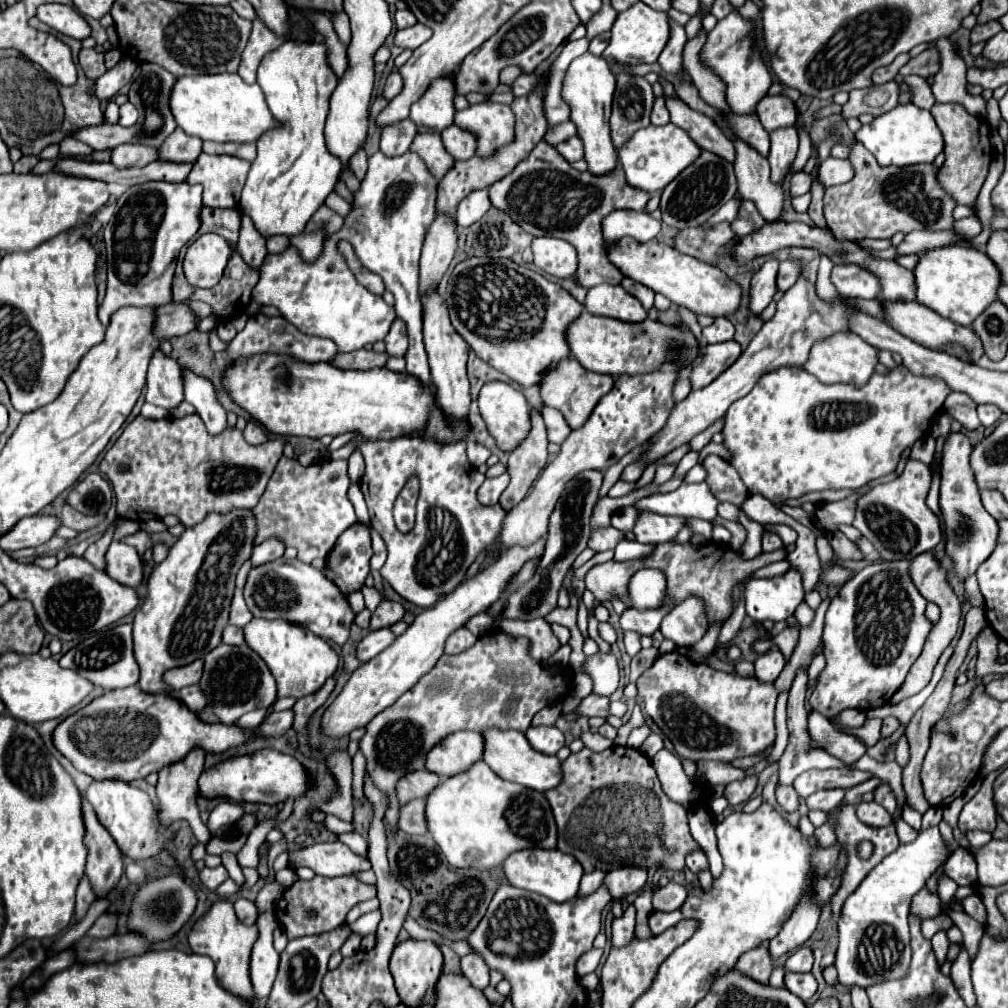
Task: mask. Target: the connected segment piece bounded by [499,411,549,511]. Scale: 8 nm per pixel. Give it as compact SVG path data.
M531 411L531 433L529 437L509 455L507 473L511 477L507 489L501 493L499 505L511 511L531 489L533 481L539 477L547 465L547 433L541 413Z

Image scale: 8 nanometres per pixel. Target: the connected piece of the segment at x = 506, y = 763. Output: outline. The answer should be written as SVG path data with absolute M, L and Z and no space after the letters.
M487 727L481 731L483 741L485 741L485 751L483 751L483 761L505 781L513 781L513 783L521 783L529 789L537 789L537 791L547 791L551 787L557 787L561 783L561 765L559 759L555 755L543 755L539 751L535 751L527 737L521 731L501 731L497 727Z

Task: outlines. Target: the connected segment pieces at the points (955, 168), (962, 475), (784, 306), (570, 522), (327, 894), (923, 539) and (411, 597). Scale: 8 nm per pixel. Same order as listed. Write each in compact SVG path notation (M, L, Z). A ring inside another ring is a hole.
M935 103L931 107L931 115L937 121L943 139L945 139L945 163L939 171L941 187L955 197L959 205L975 207L979 189L987 177L991 163L991 143L989 143L989 123L981 117L973 117L959 103Z
M949 433L943 449L943 463L941 463L941 513L945 523L945 551L953 557L955 571L961 579L967 579L977 567L989 557L991 549L997 543L997 521L985 511L979 499L979 489L975 483L975 473L969 463L973 447L963 433Z
M799 275L795 285L777 301L775 317L761 327L761 331L753 337L753 341L743 351L743 355L725 373L721 373L713 383L709 383L703 389L691 391L685 401L675 405L669 417L669 423L655 437L651 437L653 445L647 453L643 453L641 461L659 459L667 455L669 451L677 449L679 445L689 443L697 433L705 431L709 425L721 419L733 401L737 401L739 397L745 397L763 373L773 371L781 365L801 367L807 361L811 345L815 341L825 339L837 331L847 331L847 317L849 317L847 305L837 303L835 307L829 307L825 305L825 301L817 301L815 295L817 295L815 285L809 283L803 275Z
M585 471L585 473L579 473L573 481L569 481L569 485L565 487L565 493L557 501L555 511L551 515L547 549L545 549L543 559L537 563L533 577L527 583L523 583L515 593L511 593L511 597L505 603L505 609L501 611L501 615L497 619L531 621L531 619L549 615L557 607L557 595L559 595L559 589L563 585L563 579L565 579L569 567L573 565L575 557L583 549L587 549L587 541L591 535L589 519L591 519L593 507L597 503L597 493L599 493L601 481L603 481L601 471Z
M315 875L311 881L295 881L289 889L285 889L283 897L275 905L275 915L287 929L289 939L305 937L305 935L321 935L333 931L345 923L345 915L349 909L361 901L367 901L377 895L373 885L365 885L357 877L321 877Z
M909 461L901 477L897 477L891 483L875 485L869 493L865 493L859 499L853 527L859 529L861 535L865 535L873 543L881 559L885 561L913 559L925 551L935 549L943 539L941 521L925 503L929 485L931 485L929 467L925 467L921 461Z
M395 439L395 441L377 441L377 443L359 443L357 447L365 457L365 475L361 479L361 491L365 495L371 525L383 537L389 557L381 567L381 577L407 601L419 607L431 607L439 601L439 597L451 593L467 575L469 565L477 559L485 547L489 547L501 533L501 525L505 519L505 511L499 505L485 507L477 501L477 489L485 481L485 475L479 473L465 455L465 441L453 443L437 443L431 439ZM411 473L419 475L419 501L417 501L417 521L409 533L397 533L393 525L393 501L403 489L405 481Z

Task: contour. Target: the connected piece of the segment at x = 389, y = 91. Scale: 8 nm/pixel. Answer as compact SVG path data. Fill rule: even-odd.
M393 71L393 73L387 77L387 85L385 85L383 95L385 95L387 99L393 99L393 97L397 97L397 95L401 93L401 89L403 89L403 77L401 77L397 71Z

